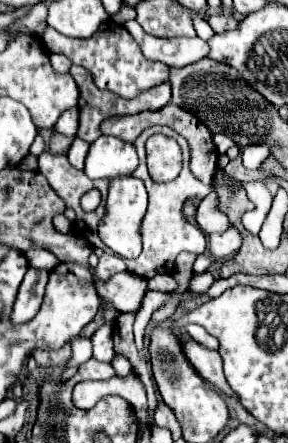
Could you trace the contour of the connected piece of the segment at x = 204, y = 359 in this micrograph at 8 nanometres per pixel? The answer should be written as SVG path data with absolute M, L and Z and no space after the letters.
M184 341L184 353L186 357L190 359L190 363L194 365L194 369L206 379L210 381L218 391L226 393L228 397L236 399L238 401L238 395L230 389L228 381L224 379L224 373L222 373L222 359L220 359L220 353L218 351L208 351L204 349L198 341Z

